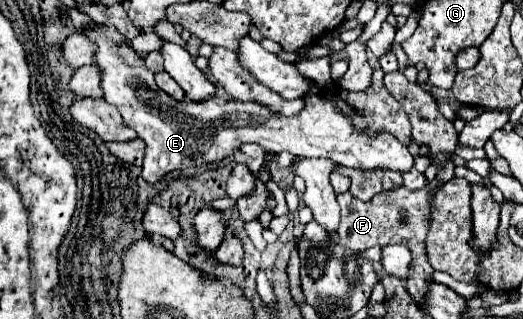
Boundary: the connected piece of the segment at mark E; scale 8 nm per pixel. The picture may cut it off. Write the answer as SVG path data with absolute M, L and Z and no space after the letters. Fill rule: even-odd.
M99 26L97 30L85 30L85 34L99 46L95 64L103 72L101 86L105 90L105 100L119 108L125 124L131 126L147 144L141 172L147 184L155 184L171 172L213 166L247 142L257 142L275 154L287 150L293 156L303 158L331 158L337 164L355 170L389 168L407 172L413 168L413 156L397 138L389 132L369 138L369 134L357 130L317 86L309 92L303 110L295 116L273 114L273 110L265 110L265 106L257 106L257 102L177 102L155 84L153 72L135 54L135 50L125 44L125 36L121 36L115 28ZM119 42L123 42L123 46L117 46Z

